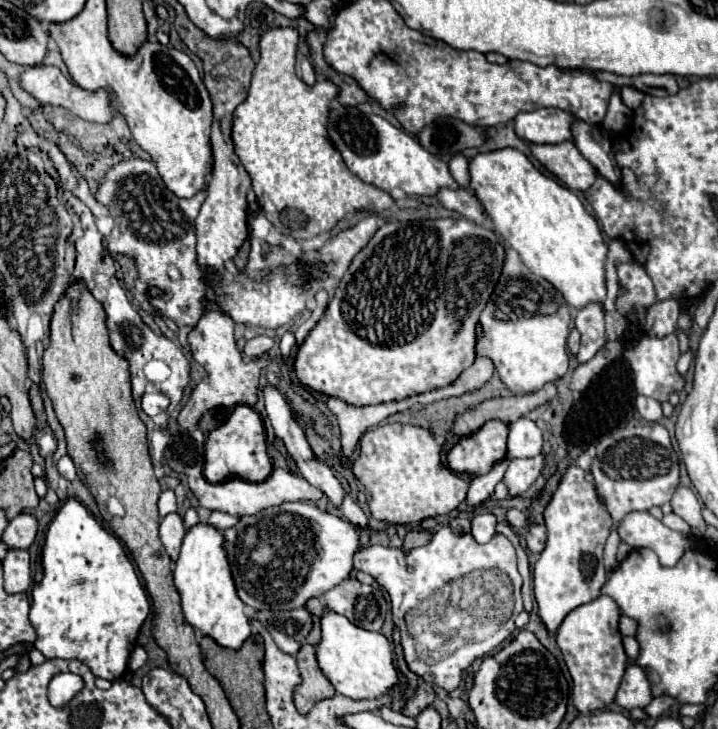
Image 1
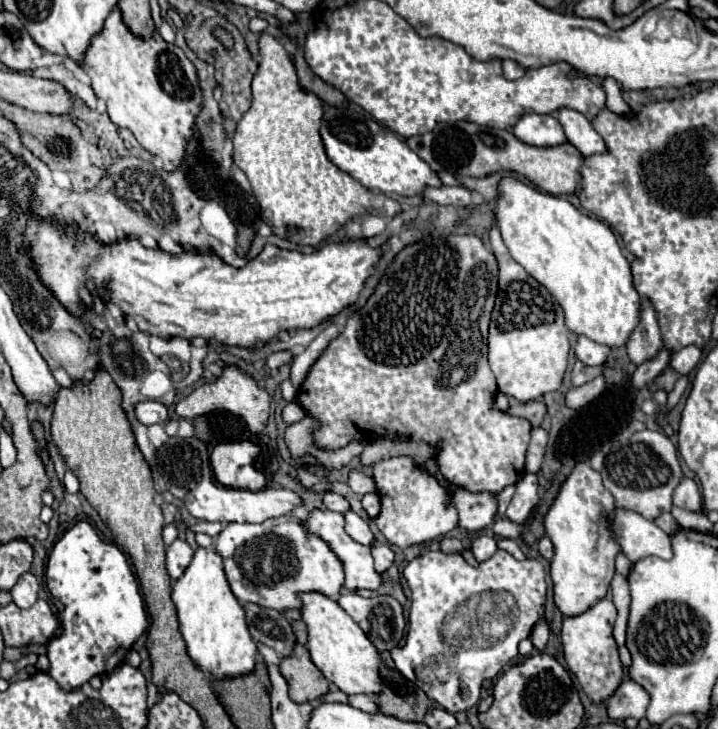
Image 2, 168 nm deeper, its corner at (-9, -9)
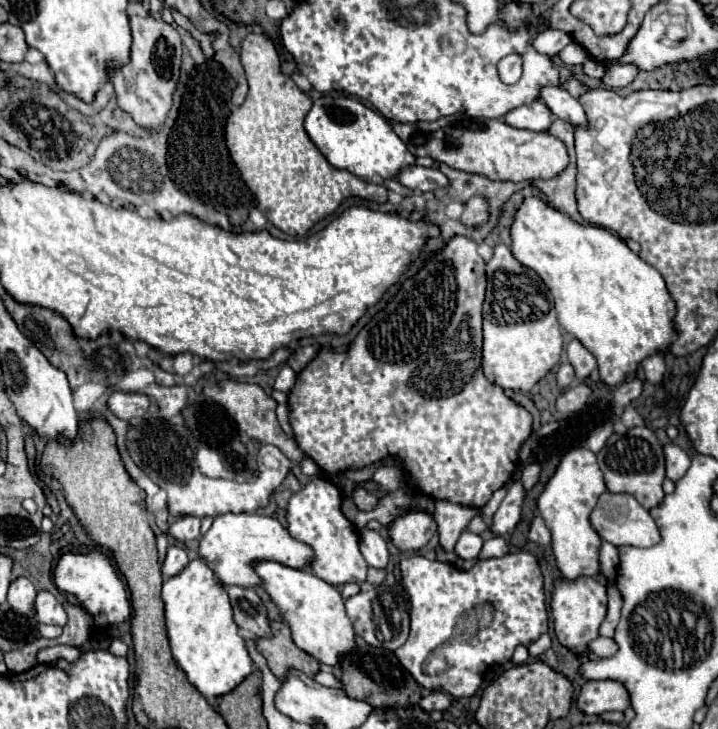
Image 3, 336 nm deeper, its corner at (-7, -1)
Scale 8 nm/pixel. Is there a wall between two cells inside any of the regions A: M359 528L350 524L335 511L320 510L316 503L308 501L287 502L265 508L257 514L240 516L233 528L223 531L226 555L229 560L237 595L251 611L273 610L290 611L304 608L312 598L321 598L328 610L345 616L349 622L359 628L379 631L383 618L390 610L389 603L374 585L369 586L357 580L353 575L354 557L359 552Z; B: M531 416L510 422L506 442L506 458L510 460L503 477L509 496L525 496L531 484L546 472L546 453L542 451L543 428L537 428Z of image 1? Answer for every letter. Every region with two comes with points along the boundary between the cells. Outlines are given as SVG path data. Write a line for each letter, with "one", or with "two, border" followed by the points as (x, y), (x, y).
A: two, border (352, 576), (346, 577), (331, 587), (321, 598)
B: two, border (542, 452), (530, 457), (513, 458), (510, 461)

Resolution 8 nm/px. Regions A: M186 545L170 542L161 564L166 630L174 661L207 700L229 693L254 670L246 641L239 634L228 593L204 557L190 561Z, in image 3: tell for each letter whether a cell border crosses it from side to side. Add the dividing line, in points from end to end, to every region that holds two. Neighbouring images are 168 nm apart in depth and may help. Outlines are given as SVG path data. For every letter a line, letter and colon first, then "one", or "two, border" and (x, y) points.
A: two, border (190, 561), (182, 570), (164, 579)

